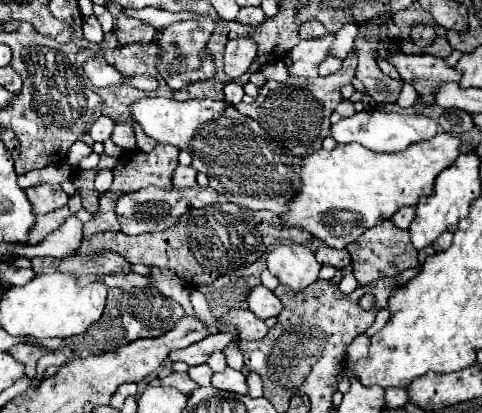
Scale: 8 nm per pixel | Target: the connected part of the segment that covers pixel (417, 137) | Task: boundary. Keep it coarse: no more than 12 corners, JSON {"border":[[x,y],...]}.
{"border":[[361,111],[331,127],[337,143],[397,153],[437,135],[427,115]]}

